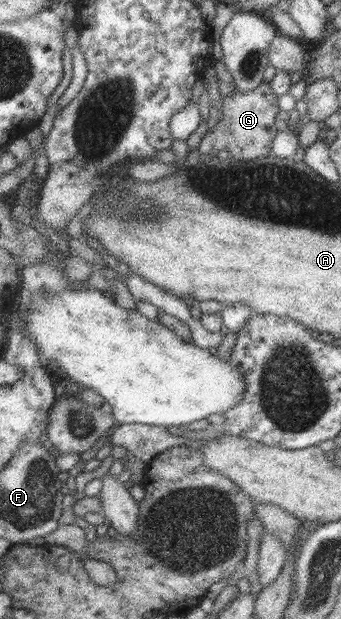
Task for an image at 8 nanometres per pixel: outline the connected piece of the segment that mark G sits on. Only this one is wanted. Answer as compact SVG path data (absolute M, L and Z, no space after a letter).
M263 82L259 88L248 93L227 96L222 105L220 121L205 134L198 151L201 154L217 155L219 151L226 149L237 161L253 161L269 156L273 138L278 132L275 122L280 110L277 95L271 90L269 83Z

